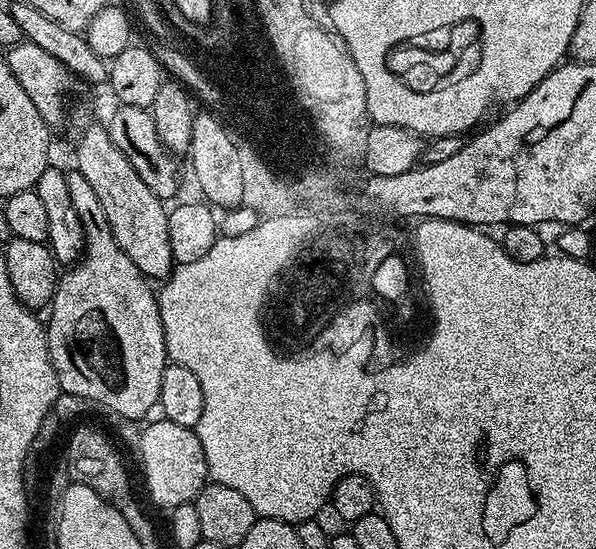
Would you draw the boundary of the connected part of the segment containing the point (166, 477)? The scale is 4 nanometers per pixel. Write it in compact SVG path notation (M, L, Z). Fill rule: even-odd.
M157 418L153 424L144 424L138 459L144 467L144 484L148 487L149 498L165 510L193 503L210 480L202 442L193 429L178 426L178 422Z

